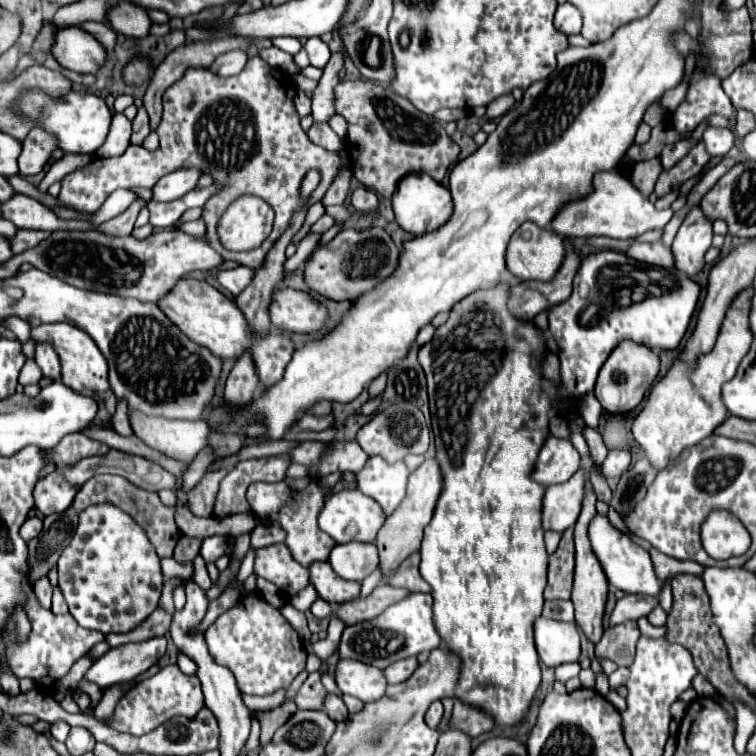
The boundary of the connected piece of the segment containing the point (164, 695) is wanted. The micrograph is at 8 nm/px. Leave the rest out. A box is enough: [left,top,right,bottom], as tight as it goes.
[106,664,204,736]

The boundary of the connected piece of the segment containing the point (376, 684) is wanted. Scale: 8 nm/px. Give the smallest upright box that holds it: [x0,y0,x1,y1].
[334,660,386,702]

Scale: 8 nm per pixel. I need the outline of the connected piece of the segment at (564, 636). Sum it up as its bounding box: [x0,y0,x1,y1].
[534,616,580,668]

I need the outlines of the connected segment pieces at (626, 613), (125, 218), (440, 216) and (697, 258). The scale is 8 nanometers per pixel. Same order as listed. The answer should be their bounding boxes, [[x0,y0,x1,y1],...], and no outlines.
[[610,594,658,624],[96,200,146,236],[392,174,454,236],[672,204,712,276]]

